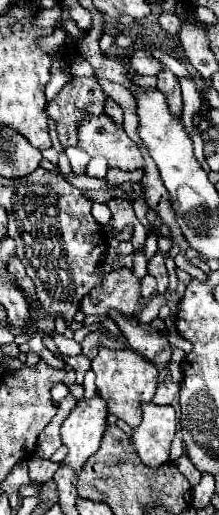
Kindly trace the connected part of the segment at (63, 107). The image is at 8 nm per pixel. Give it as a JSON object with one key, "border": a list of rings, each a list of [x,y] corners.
{"border":[[[73,78],[47,104],[47,114],[57,122],[57,134],[63,148],[77,144],[77,122],[81,110],[103,114],[107,94],[99,88],[95,78]]]}

